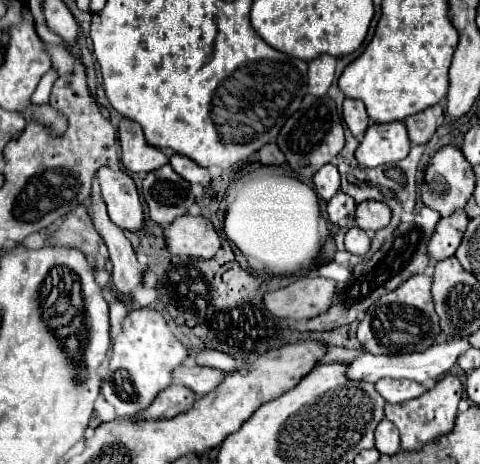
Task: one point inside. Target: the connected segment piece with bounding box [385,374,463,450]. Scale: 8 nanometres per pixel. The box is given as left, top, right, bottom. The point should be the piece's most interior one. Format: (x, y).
(432, 415)

